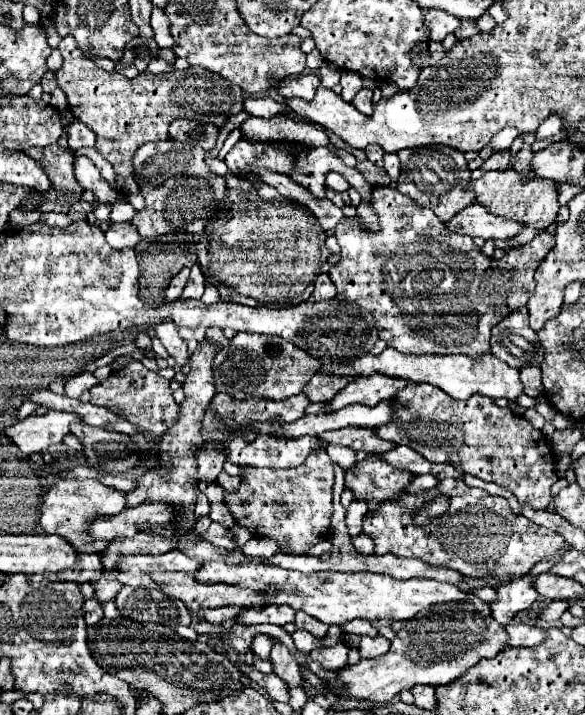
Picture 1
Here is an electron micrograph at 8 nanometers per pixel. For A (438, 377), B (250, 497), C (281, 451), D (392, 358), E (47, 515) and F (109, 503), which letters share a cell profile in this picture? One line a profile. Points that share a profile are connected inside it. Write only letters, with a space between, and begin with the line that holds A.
A D
B
C
E F

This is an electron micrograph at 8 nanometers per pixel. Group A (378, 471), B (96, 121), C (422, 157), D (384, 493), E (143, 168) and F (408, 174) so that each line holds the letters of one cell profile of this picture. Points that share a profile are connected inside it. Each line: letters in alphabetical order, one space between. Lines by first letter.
A D
B
C F
E

